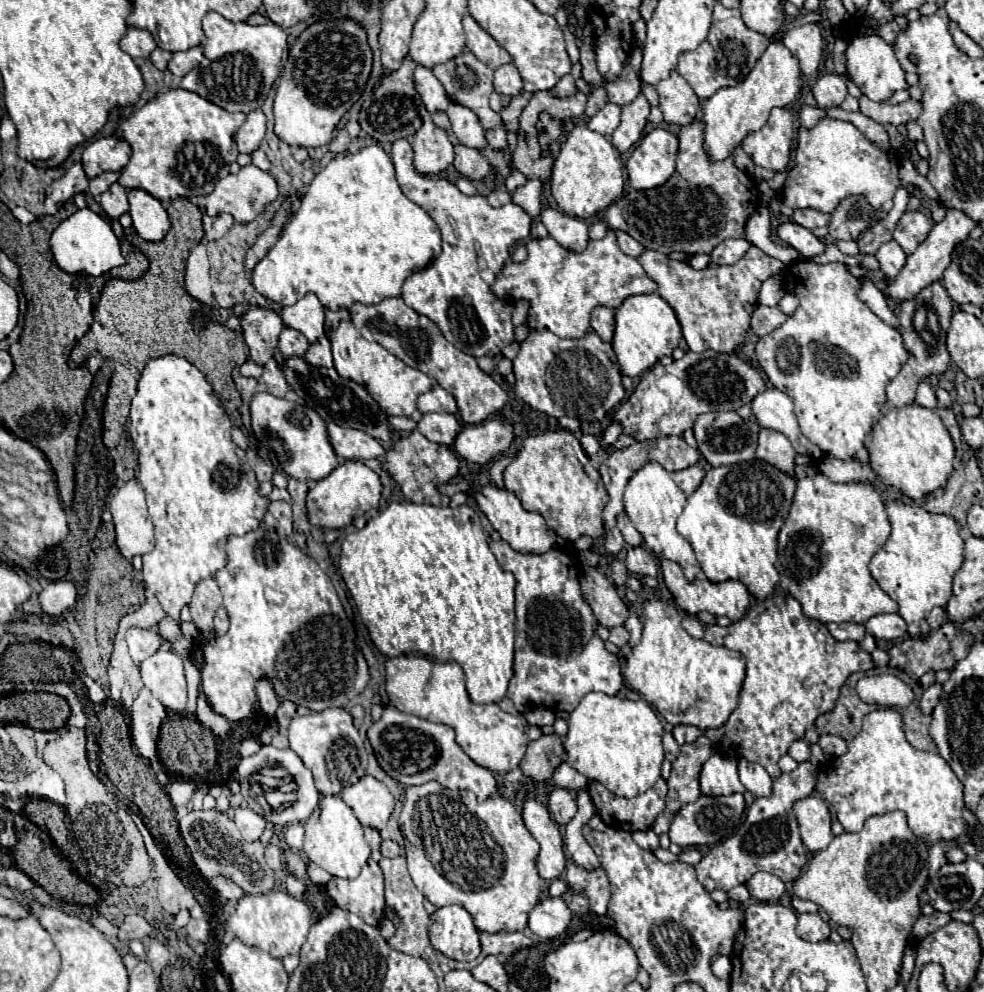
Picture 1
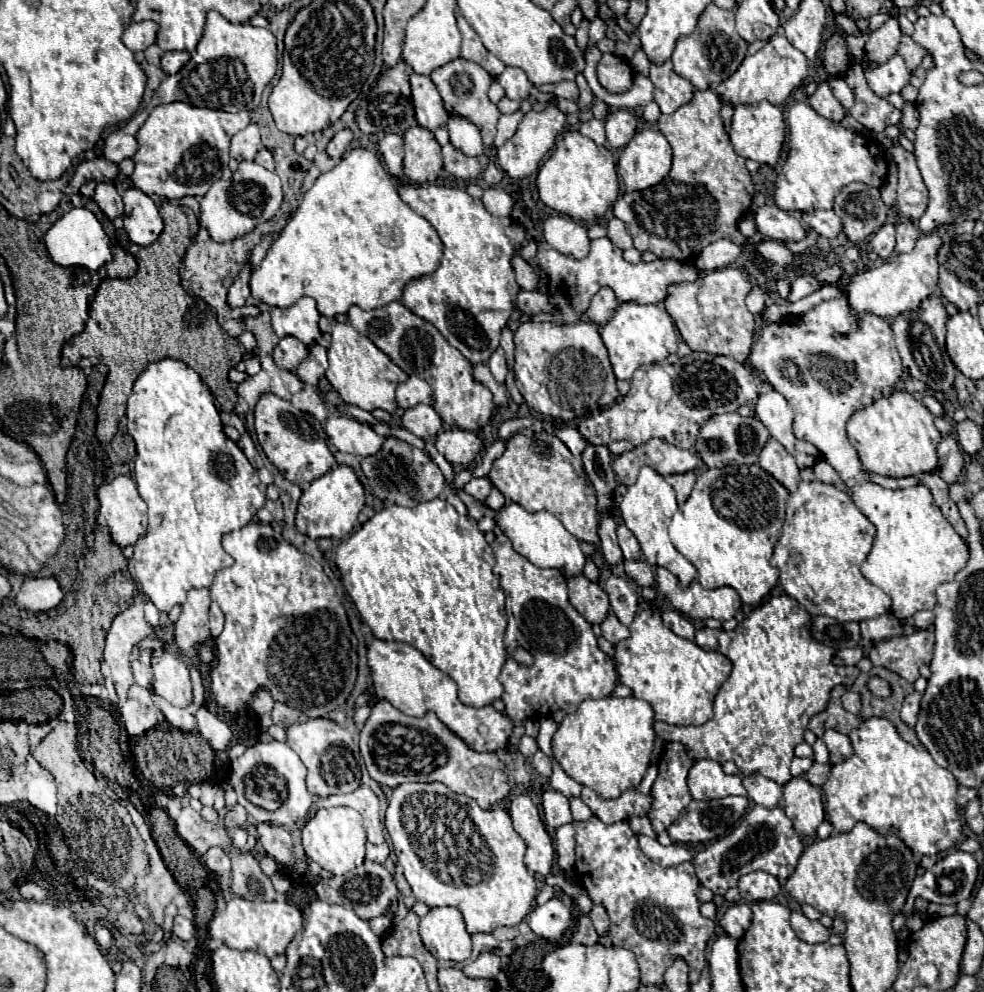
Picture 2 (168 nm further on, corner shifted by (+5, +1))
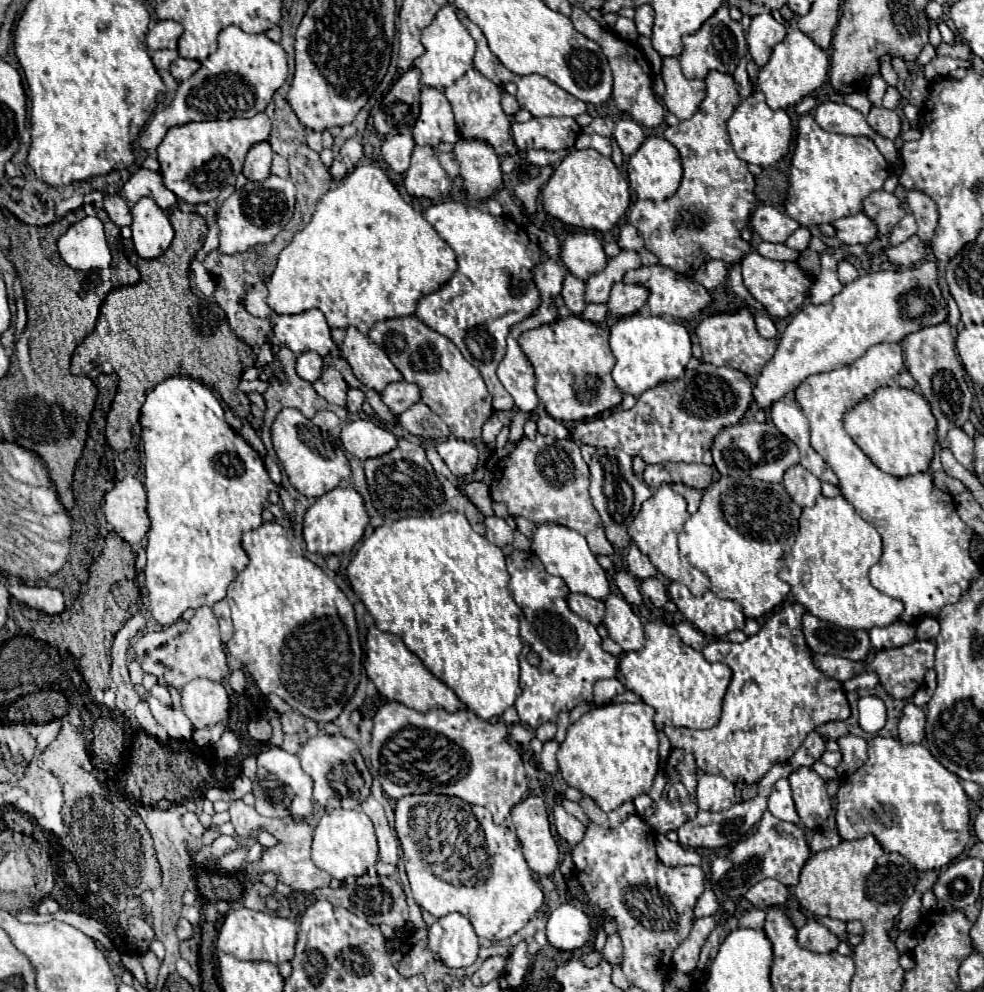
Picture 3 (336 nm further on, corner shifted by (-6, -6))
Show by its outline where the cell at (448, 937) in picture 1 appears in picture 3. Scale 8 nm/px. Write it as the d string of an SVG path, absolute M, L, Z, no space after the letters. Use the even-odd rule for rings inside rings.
M447 914L429 926L429 948L447 968L465 968L477 960L479 940L463 914Z

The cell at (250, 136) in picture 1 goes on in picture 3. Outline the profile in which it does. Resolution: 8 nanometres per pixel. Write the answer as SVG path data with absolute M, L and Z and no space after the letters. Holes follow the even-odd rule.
M259 142L255 144L245 160L243 166L243 174L247 180L251 182L263 182L271 172L271 158L273 158L273 150L269 146L269 142Z

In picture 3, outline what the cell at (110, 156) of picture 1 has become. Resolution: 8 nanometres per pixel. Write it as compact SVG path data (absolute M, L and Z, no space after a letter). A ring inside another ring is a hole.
M227 26L219 34L217 52L201 64L201 70L179 84L173 102L151 118L151 122L139 136L139 144L147 152L155 152L167 130L173 126L205 120L251 118L257 112L265 110L275 90L281 88L285 80L287 54L281 44L269 40L265 34L247 34L237 26Z

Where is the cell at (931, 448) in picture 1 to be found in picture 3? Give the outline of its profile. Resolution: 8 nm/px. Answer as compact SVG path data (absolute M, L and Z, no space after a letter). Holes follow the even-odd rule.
M881 386L869 398L847 410L843 422L847 434L883 472L903 478L929 468L937 444L937 422L925 398L921 398L915 390Z

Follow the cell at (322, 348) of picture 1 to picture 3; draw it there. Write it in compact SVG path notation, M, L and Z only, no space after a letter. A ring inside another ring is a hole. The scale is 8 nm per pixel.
M333 366L325 368L321 378L317 382L313 382L313 388L317 390L319 396L323 396L327 402L331 404L337 404L337 406L343 406L345 408L345 402L347 402L347 382L343 380L341 372Z

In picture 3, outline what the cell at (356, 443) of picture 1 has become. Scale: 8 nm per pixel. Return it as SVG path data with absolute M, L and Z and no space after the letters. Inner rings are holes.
M369 418L347 422L341 430L341 442L359 460L383 456L397 446L397 438Z

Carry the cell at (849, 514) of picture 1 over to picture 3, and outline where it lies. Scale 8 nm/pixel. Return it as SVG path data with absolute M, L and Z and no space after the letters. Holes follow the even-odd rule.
M819 496L815 506L803 508L797 540L793 544L791 554L785 556L787 574L781 574L781 578L791 586L795 600L819 620L837 624L841 628L851 628L851 630L857 630L857 628L871 630L875 626L889 626L897 622L899 616L903 614L903 604L875 590L867 578L869 568L879 558L881 558L881 536L875 530L875 526L865 522L843 496L835 496L835 498Z

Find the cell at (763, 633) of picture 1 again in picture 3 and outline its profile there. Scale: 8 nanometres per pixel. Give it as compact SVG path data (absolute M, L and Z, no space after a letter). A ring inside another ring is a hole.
M789 604L775 612L767 624L755 634L749 636L741 644L733 644L729 640L713 640L703 648L703 656L707 662L723 662L731 668L733 678L723 698L723 714L717 722L717 726L709 730L693 730L693 728L675 728L665 726L665 734L671 740L673 748L681 748L685 752L691 752L695 756L697 768L707 774L717 774L727 778L729 782L745 782L745 784L757 784L763 774L779 762L785 762L791 758L805 736L815 730L817 726L831 722L831 720L845 720L849 718L849 704L845 698L843 684L837 680L827 678L821 674L815 664L811 650L803 638L801 630L801 616L805 608L801 604Z

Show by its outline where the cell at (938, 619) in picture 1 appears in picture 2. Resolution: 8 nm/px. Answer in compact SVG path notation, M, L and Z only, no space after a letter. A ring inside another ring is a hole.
M918 611L914 615L914 625L918 629L930 629L932 623L934 623L934 613L932 611Z

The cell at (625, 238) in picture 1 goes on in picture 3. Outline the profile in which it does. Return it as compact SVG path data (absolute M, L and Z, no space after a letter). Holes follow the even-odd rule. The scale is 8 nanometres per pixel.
M625 224L621 228L621 234L619 234L617 244L621 246L621 250L635 250L635 252L641 252L643 250L643 238L639 236L637 228L631 226L631 224Z

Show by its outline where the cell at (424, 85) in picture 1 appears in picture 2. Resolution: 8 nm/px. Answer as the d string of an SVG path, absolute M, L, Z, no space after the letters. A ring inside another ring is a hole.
M412 73L410 75L410 85L412 85L412 103L416 111L416 121L418 125L434 131L440 125L446 125L448 121L448 111L444 109L442 97L432 83L430 77Z

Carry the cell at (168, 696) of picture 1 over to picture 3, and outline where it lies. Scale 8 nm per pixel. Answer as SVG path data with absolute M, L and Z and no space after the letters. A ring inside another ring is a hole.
M197 678L181 690L181 702L193 728L207 728L229 718L229 694L221 682Z

